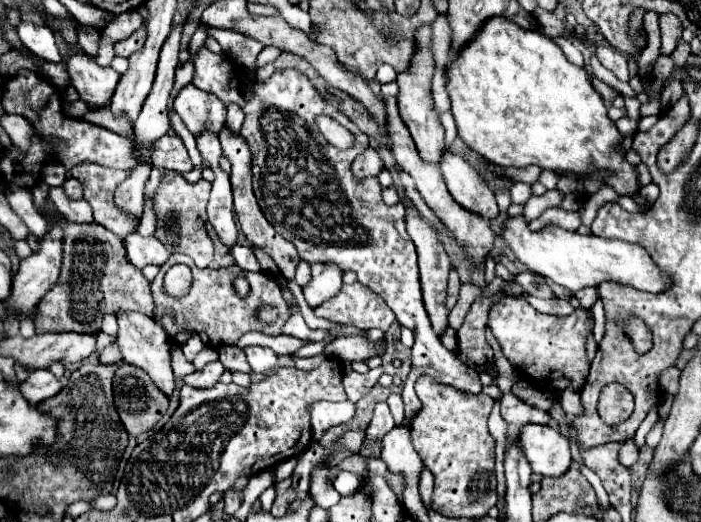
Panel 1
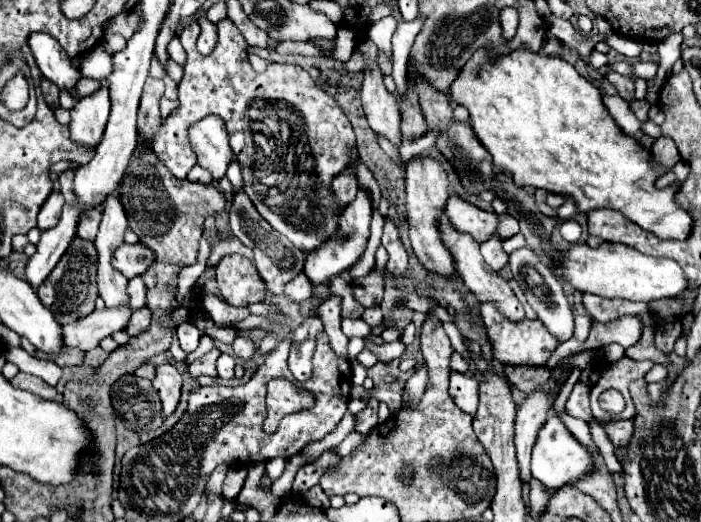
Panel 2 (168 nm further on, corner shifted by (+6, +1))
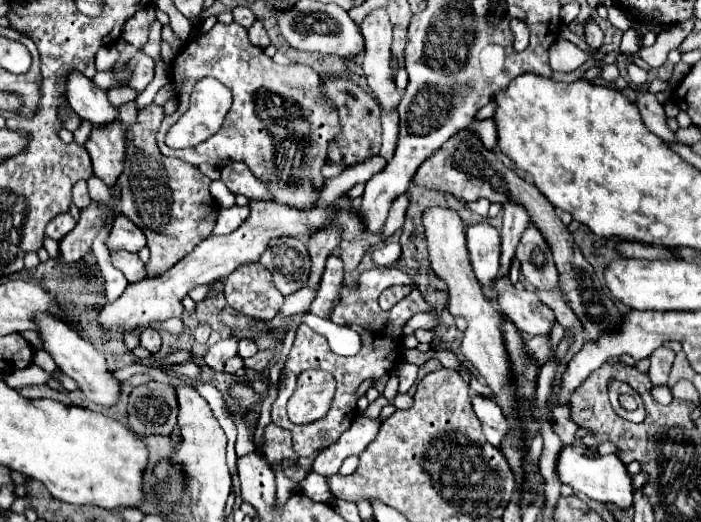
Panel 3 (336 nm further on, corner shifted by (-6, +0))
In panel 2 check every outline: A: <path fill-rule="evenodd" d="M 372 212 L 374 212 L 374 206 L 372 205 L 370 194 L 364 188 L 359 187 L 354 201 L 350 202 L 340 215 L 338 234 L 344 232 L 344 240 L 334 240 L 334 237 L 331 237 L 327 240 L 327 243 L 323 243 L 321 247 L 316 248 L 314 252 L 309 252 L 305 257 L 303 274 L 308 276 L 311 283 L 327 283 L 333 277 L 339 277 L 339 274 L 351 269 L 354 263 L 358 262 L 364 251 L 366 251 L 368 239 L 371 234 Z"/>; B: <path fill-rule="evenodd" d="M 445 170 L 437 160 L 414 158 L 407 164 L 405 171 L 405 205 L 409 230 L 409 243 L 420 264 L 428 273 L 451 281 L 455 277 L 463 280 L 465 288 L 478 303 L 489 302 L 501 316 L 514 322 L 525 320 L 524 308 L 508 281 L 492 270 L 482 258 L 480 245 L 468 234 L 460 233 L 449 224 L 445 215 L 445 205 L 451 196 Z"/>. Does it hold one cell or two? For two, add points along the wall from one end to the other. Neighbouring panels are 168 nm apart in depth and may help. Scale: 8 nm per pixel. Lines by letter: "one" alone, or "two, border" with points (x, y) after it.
A: one
B: two, border (443, 213), (439, 219), (439, 232), (443, 243), (453, 257), (457, 276)

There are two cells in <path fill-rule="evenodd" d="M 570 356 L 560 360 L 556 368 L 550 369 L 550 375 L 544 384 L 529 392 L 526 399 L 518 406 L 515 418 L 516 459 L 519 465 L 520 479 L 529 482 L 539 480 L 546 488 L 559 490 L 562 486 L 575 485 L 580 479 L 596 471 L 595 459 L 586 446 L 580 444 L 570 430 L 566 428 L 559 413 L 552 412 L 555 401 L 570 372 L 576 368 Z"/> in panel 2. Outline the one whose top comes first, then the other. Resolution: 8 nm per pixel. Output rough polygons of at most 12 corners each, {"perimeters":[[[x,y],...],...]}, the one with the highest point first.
{"perimeters":[[[560,360],[544,384],[529,392],[515,418],[520,479],[529,482],[537,433],[552,413],[570,372]],[[552,412],[537,433],[532,479],[549,491],[595,472],[592,452]]]}

